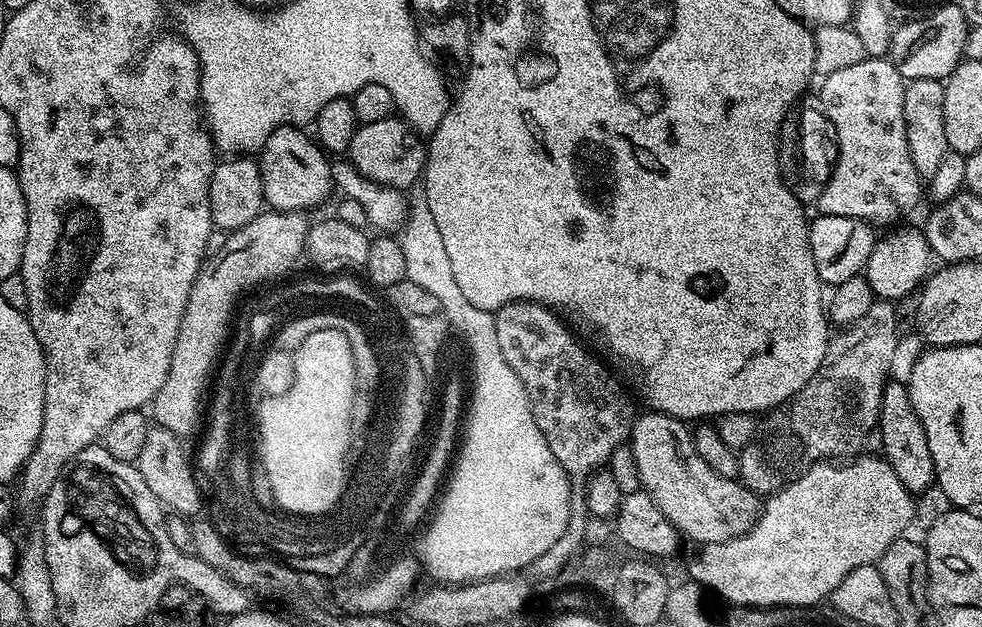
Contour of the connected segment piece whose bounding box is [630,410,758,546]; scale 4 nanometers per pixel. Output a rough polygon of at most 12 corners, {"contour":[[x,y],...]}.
{"contour":[[685,421],[630,433],[640,487],[703,546],[749,532],[755,492],[702,462]]}

